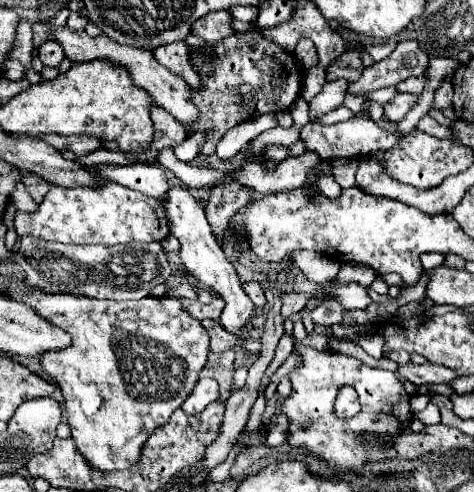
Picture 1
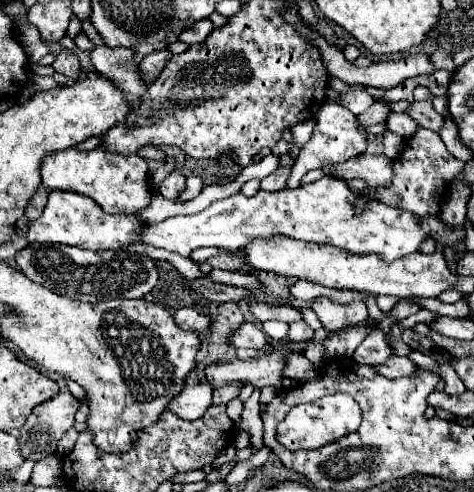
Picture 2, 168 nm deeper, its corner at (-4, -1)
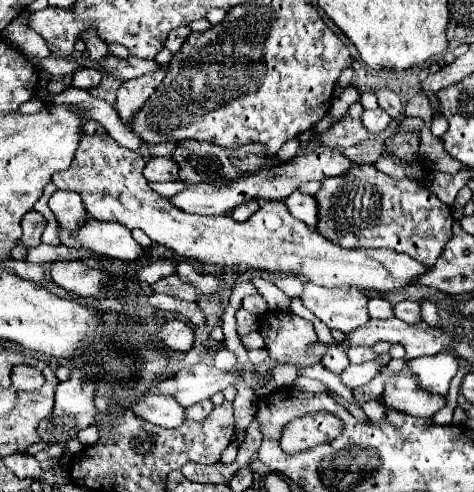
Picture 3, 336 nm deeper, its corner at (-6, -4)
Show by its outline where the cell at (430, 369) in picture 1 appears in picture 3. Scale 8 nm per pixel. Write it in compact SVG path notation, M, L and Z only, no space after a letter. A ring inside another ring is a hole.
M380 354L376 356L374 360L368 360L360 366L356 364L350 364L340 376L342 376L342 382L348 386L348 388L358 388L358 386L364 386L368 384L372 378L376 378L378 374L382 374L382 370L390 364L392 356L390 354Z

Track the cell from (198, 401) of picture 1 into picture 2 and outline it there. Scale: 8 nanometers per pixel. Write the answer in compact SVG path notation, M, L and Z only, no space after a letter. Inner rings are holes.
M198 383L198 385L186 385L170 403L168 411L174 413L180 419L198 419L206 413L206 409L212 405L212 387Z

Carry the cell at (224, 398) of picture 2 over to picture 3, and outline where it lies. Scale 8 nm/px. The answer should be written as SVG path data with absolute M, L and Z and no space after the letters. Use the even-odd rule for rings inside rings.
M206 400L206 402L200 402L200 404L194 404L190 408L186 408L186 418L188 420L202 420L208 416L208 412L214 408L212 400Z

